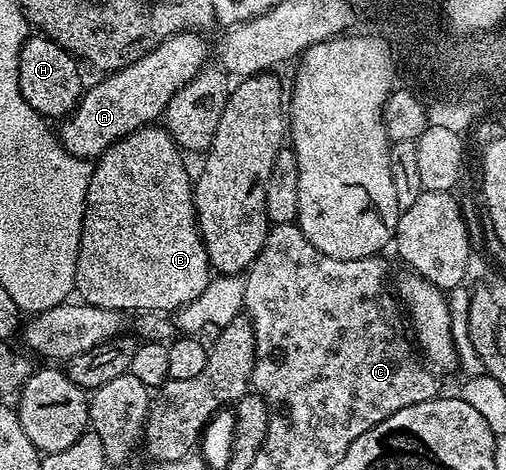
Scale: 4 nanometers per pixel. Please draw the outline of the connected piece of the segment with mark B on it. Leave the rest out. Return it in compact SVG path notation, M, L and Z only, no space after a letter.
M150 125L141 127L138 131L132 131L127 137L123 137L118 143L112 143L107 150L96 160L91 185L87 189L87 205L83 217L83 229L79 241L79 257L77 258L77 272L75 273L75 291L84 302L99 309L111 309L122 313L144 313L146 311L160 311L162 313L177 313L189 303L195 301L205 289L211 278L209 266L209 254L205 243L201 240L201 230L197 228L197 206L193 203L194 180L189 179L189 171L185 168L183 152L177 142L164 126Z

